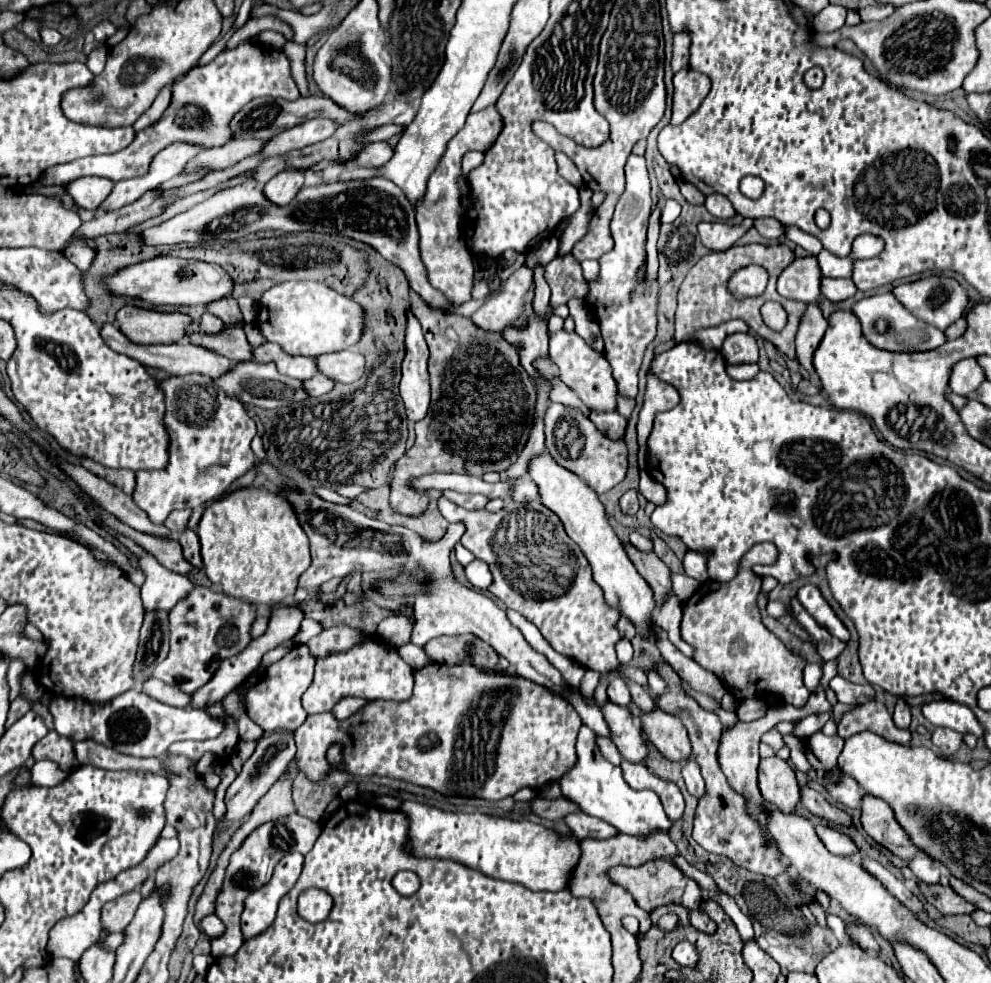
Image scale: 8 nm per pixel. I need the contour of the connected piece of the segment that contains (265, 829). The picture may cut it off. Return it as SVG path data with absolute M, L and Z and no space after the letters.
M291 814L291 816L283 816L279 820L271 820L259 828L255 828L245 840L243 844L233 852L229 868L227 868L227 876L225 876L225 898L217 898L217 916L223 920L223 924L227 926L227 932L219 938L211 940L211 956L213 958L221 958L221 956L231 956L235 954L241 944L243 944L243 934L241 934L241 926L239 926L239 916L243 912L243 904L245 898L259 890L261 886L265 886L275 870L275 864L289 852L299 852L299 854L307 854L315 840L319 838L321 832L321 824L313 822L301 814Z

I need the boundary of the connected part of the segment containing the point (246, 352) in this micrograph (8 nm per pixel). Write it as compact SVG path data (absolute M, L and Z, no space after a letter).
M227 326L223 334L215 334L215 336L191 334L189 340L199 342L199 346L207 346L209 350L215 350L217 354L223 354L233 362L253 360L253 346L247 342L247 336L241 326Z

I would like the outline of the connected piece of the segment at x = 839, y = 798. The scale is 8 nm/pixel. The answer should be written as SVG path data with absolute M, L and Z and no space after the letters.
M843 776L843 780L839 784L829 788L829 794L835 802L839 802L847 808L861 808L861 798L865 796L863 788L851 776Z

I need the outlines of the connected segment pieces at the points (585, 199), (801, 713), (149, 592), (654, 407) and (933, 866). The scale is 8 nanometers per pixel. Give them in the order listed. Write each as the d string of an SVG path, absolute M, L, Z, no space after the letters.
M581 186L579 188L579 194L581 194L581 206L579 210L571 216L569 220L569 226L567 230L563 232L563 238L561 238L561 248L559 248L559 254L565 256L571 252L573 244L583 236L587 234L589 230L589 222L591 222L591 216L593 216L593 204L591 204L591 196L593 196L593 190L589 186Z
M831 660L831 662L825 662L823 666L823 680L821 684L817 686L817 690L811 694L809 698L809 704L805 708L795 708L791 704L785 704L785 702L779 702L777 706L771 706L767 710L767 714L759 720L753 720L753 722L737 722L735 726L731 728L725 728L723 734L721 734L721 740L719 740L719 752L717 752L717 758L719 758L719 764L721 764L721 770L723 774L727 776L727 780L731 782L733 790L739 790L739 794L743 794L743 798L749 798L749 802L753 804L753 812L755 812L755 818L759 818L763 822L763 818L767 816L767 802L763 800L763 796L759 794L759 786L757 786L757 766L759 766L759 738L775 728L777 722L781 720L787 720L787 722L795 722L795 720L801 720L805 718L807 714L823 714L823 712L831 712L831 704L827 702L825 698L825 688L829 686L829 680L837 674L837 662Z
M111 528L107 530L107 534L117 538L131 554L137 556L139 568L145 574L145 584L141 586L141 600L143 600L145 608L173 608L179 600L189 596L189 590L195 588L195 584L187 576L179 576L179 574L167 570L165 566L161 566L155 560L155 556L151 556L147 550L143 550L131 538L127 538Z
M647 376L647 392L645 392L645 404L643 410L639 414L639 424L637 424L637 434L639 434L639 444L645 446L651 426L653 426L653 418L657 412L663 410L671 410L679 404L679 394L675 388L671 388L669 384L661 382L655 376Z
M921 854L919 858L913 858L909 862L909 868L913 870L913 874L923 880L925 884L939 884L939 876L941 876L941 870L937 866L937 862L933 862L931 858L927 858L925 854Z

